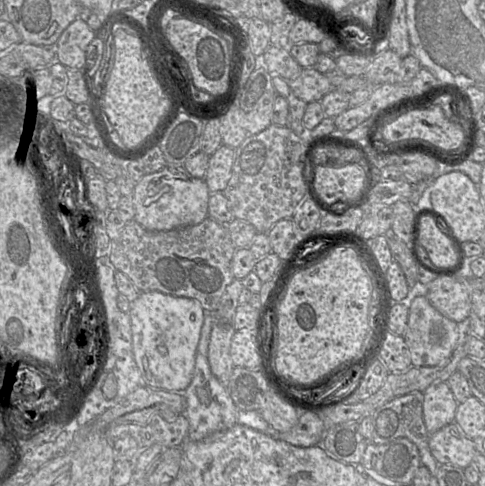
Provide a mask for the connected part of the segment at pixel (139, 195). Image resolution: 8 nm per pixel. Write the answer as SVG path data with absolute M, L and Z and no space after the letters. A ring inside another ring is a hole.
M167 165L160 171L145 174L135 185L133 192L134 219L149 231L170 231L198 225L208 217L210 194L204 179L192 177L183 165Z

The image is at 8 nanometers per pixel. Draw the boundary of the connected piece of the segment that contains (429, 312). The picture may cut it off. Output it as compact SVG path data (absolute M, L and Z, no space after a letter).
M423 292L412 295L408 300L408 308L408 322L403 337L409 348L412 366L436 366L444 362L458 340L458 323L436 310Z

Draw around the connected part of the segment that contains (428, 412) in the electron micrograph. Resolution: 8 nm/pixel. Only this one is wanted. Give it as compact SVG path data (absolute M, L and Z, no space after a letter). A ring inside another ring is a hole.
M446 381L434 382L423 395L423 418L429 435L454 422L459 403Z

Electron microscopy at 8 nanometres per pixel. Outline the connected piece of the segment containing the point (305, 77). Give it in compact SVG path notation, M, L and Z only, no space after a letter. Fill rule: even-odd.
M314 67L302 68L300 74L288 81L294 95L306 103L320 101L324 95L333 90L324 74Z

